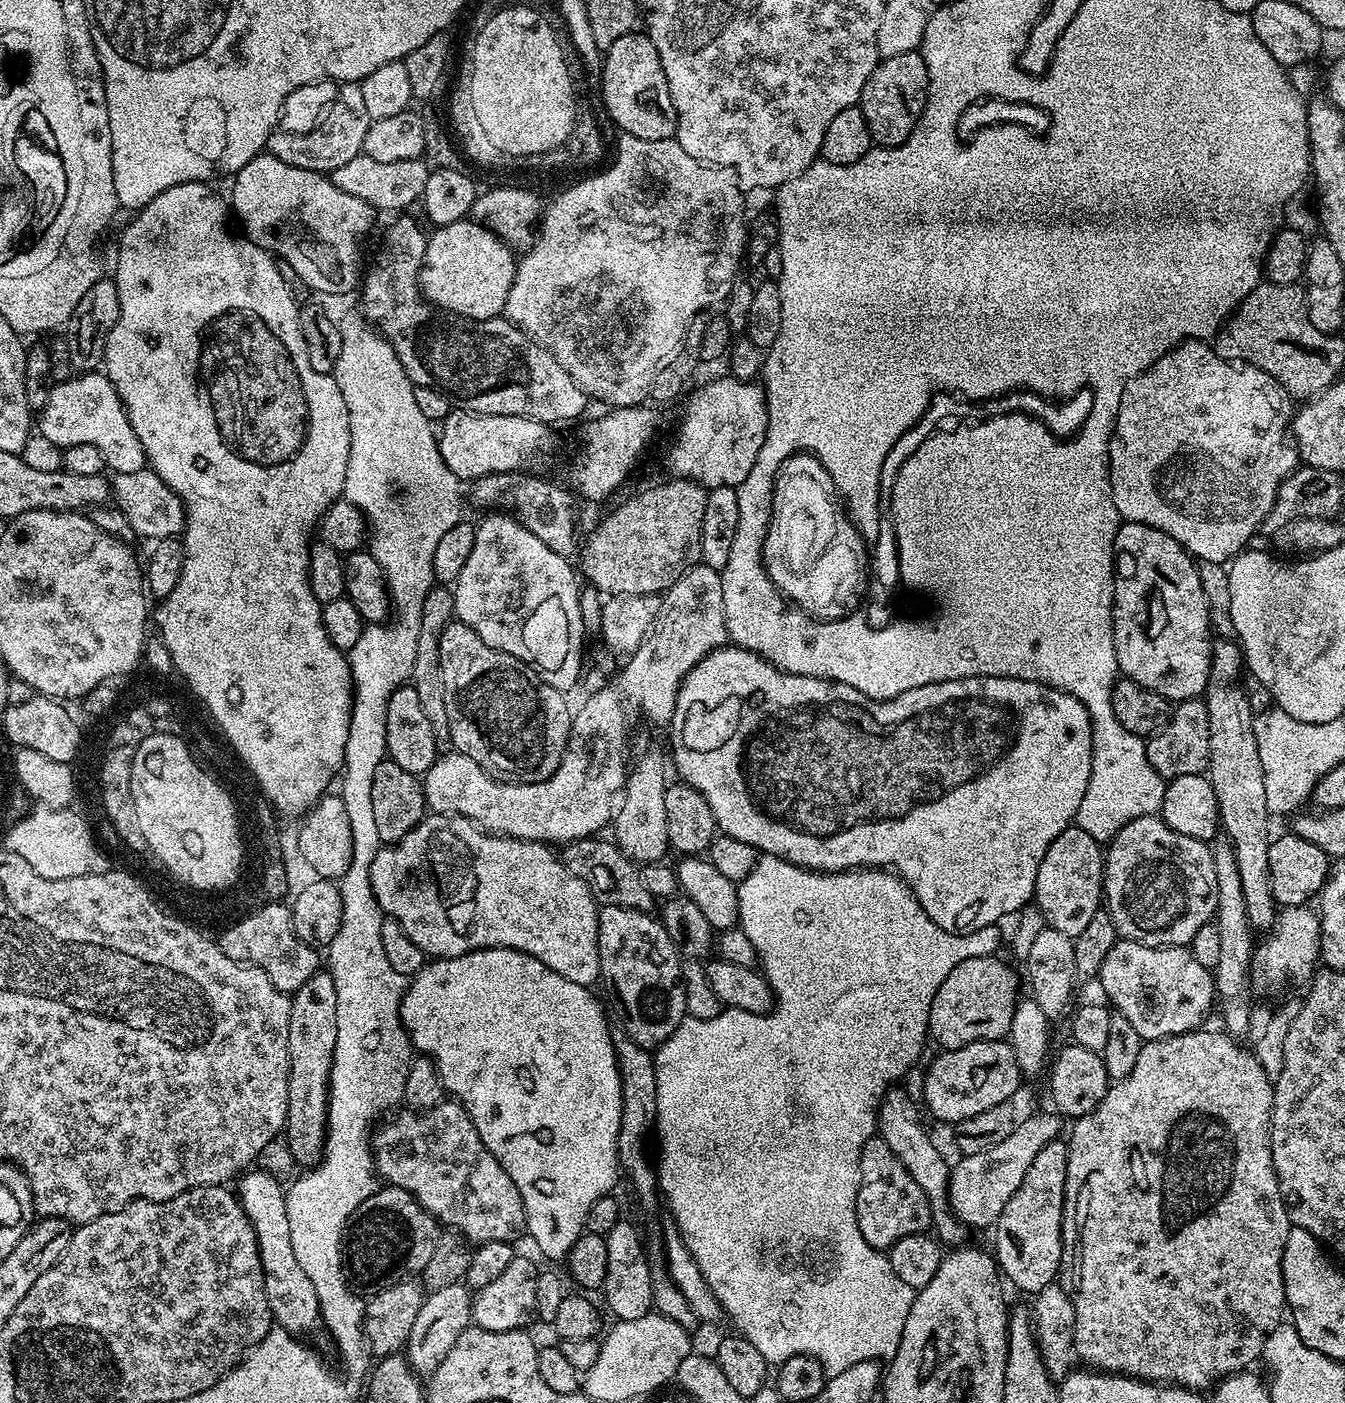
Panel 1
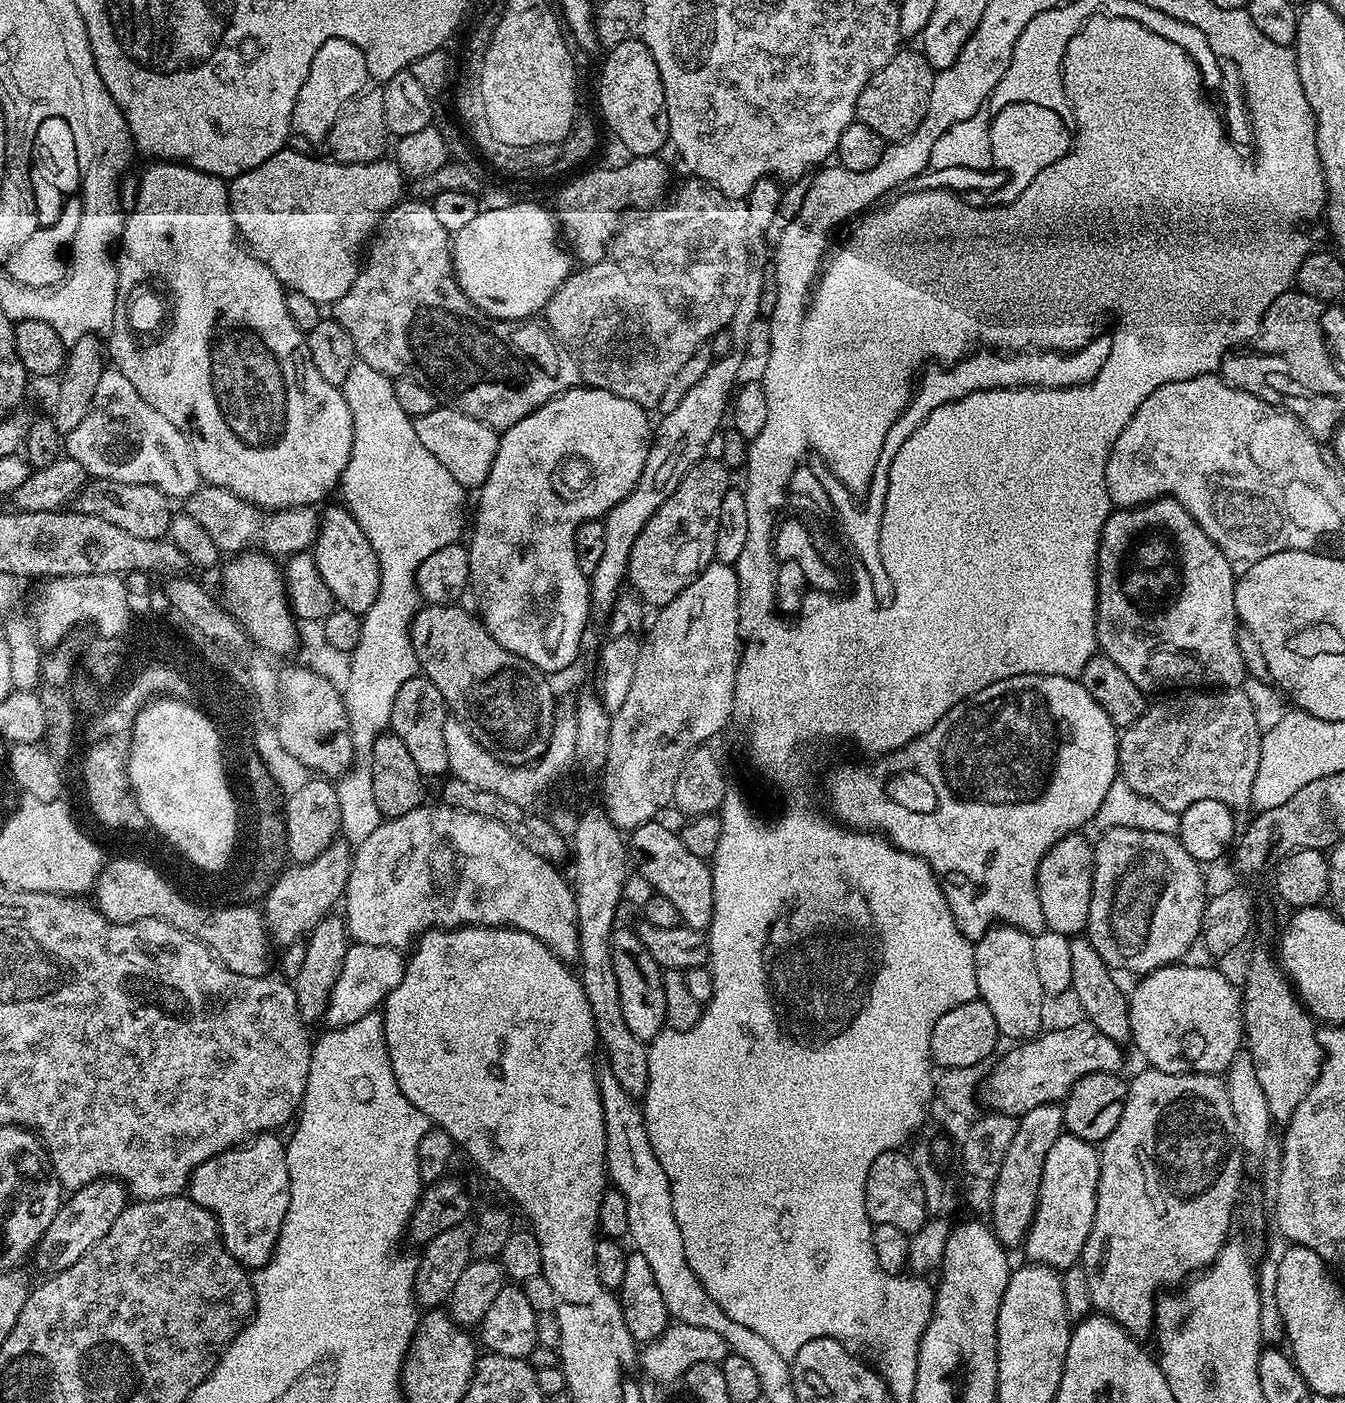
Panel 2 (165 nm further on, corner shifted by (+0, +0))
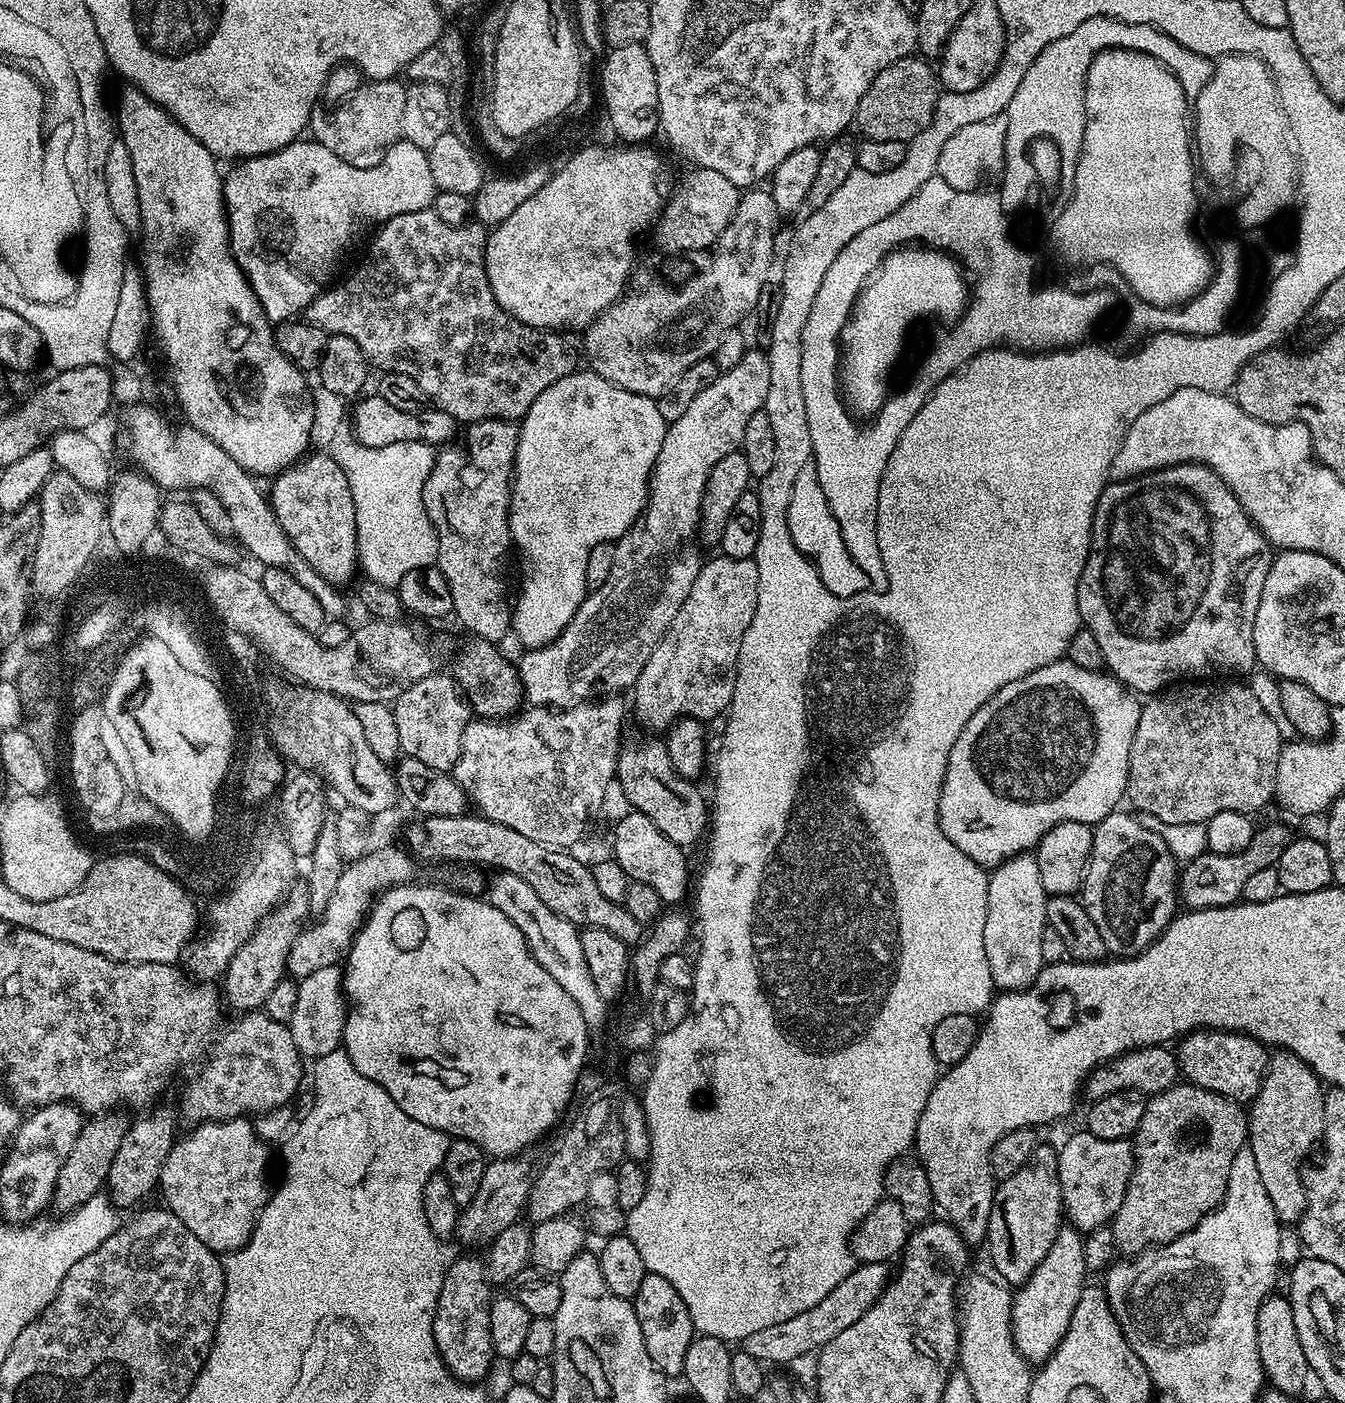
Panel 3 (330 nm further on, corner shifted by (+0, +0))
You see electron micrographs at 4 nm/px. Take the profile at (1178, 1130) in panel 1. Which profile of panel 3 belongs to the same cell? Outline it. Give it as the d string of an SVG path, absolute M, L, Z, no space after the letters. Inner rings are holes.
M1178 1082L1165 1092L1155 1093L1145 1103L1142 1122L1138 1122L1134 1137L1136 1165L1132 1168L1126 1198L1122 1198L1118 1214L1110 1221L1117 1249L1124 1254L1135 1254L1158 1244L1168 1244L1198 1226L1202 1217L1223 1202L1230 1162L1234 1162L1234 1154L1245 1147L1247 1138L1248 1118L1245 1109L1235 1100L1187 1082Z

